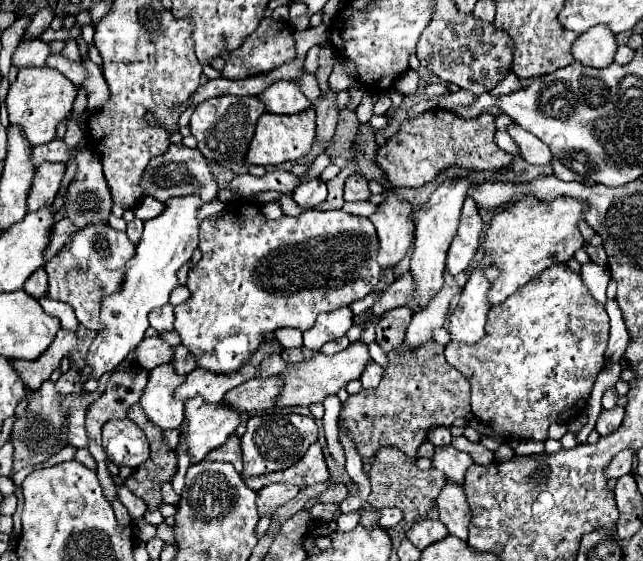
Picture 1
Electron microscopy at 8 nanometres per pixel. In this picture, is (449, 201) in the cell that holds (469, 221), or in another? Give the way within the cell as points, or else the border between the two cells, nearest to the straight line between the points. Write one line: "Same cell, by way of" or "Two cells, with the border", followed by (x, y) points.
Two cells, with the border (445, 271), (447, 253), (456, 235), (461, 209), (467, 197)

